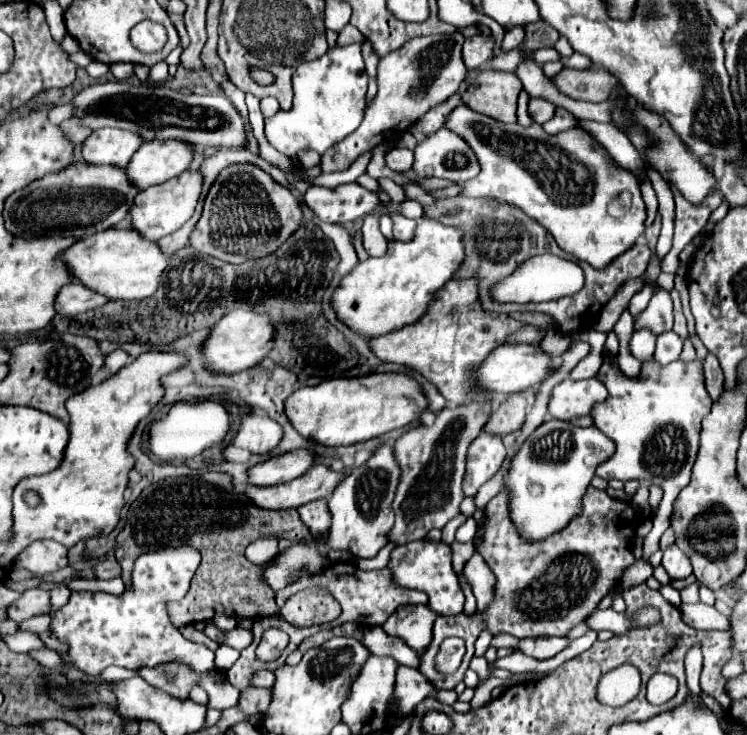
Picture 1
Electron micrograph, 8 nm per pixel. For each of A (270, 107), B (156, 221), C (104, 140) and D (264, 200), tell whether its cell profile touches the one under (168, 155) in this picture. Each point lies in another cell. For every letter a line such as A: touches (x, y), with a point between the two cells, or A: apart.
A: apart
B: touches (166, 180)
C: touches (133, 154)
D: apart

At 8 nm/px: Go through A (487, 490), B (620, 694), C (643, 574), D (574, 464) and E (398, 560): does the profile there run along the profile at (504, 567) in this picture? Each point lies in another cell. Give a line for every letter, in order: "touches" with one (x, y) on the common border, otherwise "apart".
A: touches (492, 498)
B: apart
C: touches (624, 570)
D: touches (550, 534)
E: touches (450, 615)

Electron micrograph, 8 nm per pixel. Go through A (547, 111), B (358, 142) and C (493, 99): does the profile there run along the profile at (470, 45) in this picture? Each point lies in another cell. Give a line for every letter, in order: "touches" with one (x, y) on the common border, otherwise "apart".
A: apart
B: touches (462, 56)
C: touches (477, 68)

